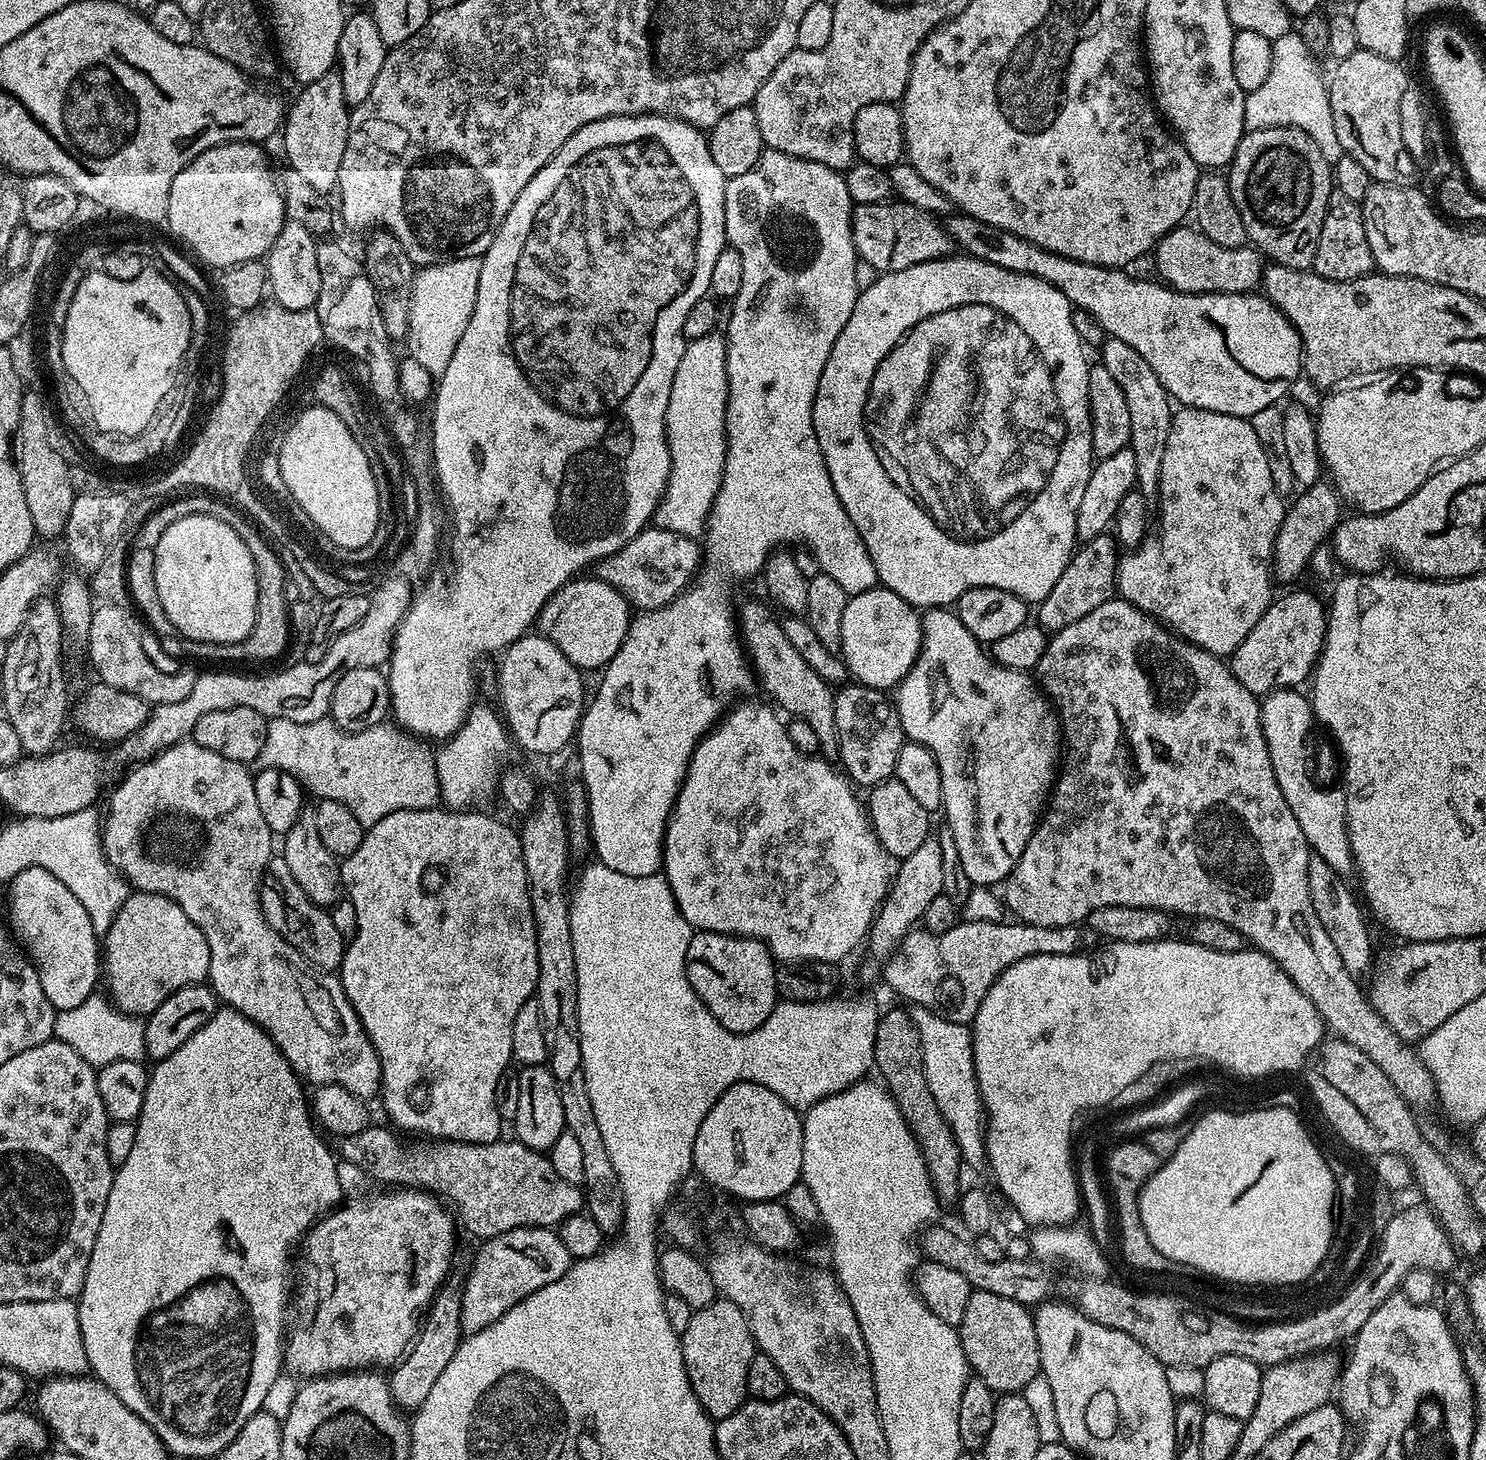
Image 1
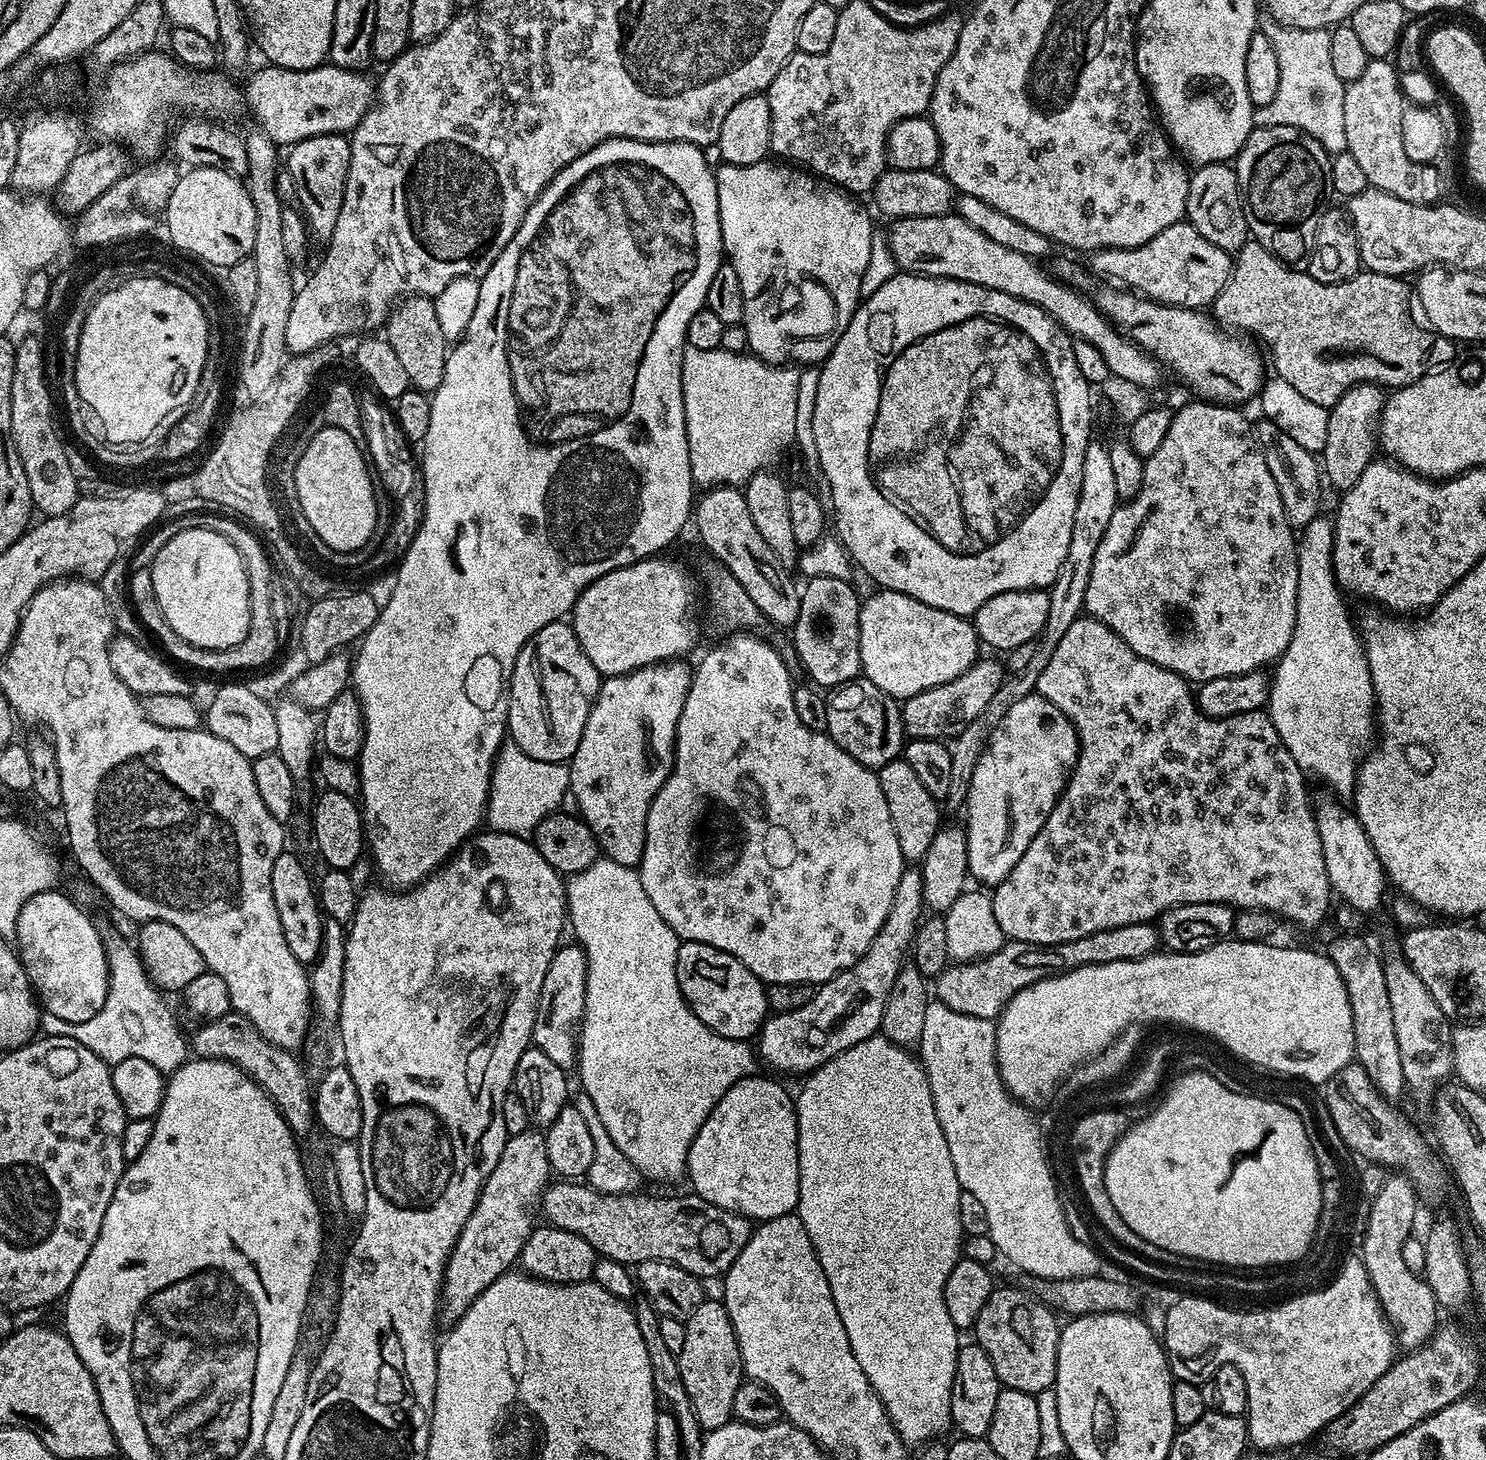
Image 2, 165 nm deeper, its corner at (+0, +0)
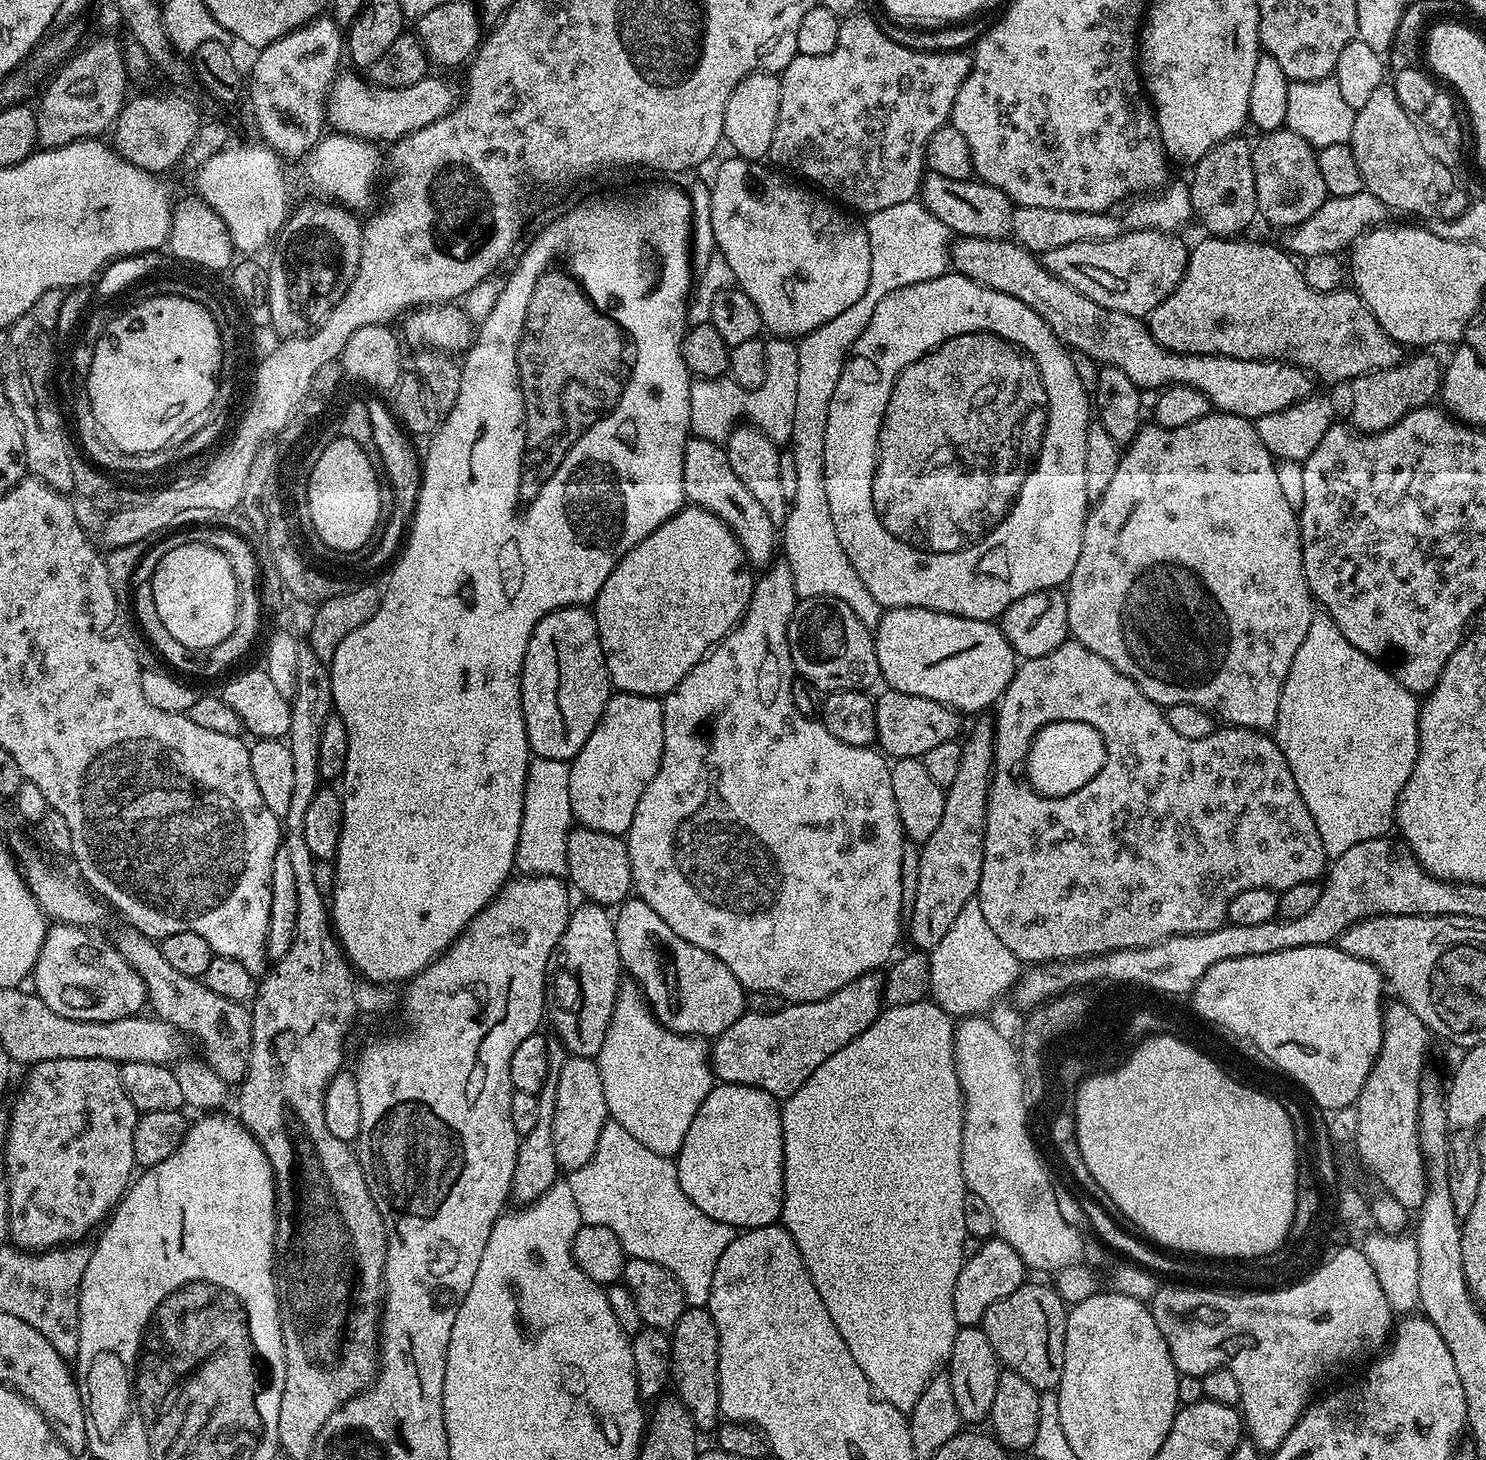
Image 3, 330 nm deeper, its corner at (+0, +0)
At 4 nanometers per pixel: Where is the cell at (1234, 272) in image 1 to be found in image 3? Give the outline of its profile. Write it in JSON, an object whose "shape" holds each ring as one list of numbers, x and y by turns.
{"shape":[[1124,230,1119,236,1102,242,1074,242,1071,246,1058,246,1058,250,1043,253,1042,263,1046,271,1062,278,1066,286,1074,286,1078,294,1086,294,1086,298,1098,302,1098,306,1144,318,1176,289,1178,282,1184,277,1190,248,1180,238,1170,232]]}

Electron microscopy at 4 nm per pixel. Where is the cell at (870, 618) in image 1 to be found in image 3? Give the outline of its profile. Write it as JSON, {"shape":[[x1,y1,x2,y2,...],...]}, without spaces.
{"shape":[[929,608,887,609,876,624,874,639,880,674,891,691,918,694,918,698,930,698,961,714,980,714,991,709,1006,686,1010,686,1010,678,1014,678,1018,667,1016,652,993,621,951,616]]}

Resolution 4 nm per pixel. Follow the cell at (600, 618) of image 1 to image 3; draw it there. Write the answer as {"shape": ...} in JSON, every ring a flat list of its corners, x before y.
{"shape":[[685,506,680,509,678,514,674,514,666,522,662,522,662,526,658,526,658,530,654,530,654,534,650,534,642,542,638,542,638,546,631,548,620,559,618,566,614,566,610,578,606,578,606,582,602,582,602,590,594,601,598,638,602,642,602,650,608,667,608,678,612,682,613,689,616,692,629,692,635,696,657,698,663,698,672,692,674,686,678,686,678,682,682,682,682,678,686,678,686,674,690,674,690,670,694,670,696,663,703,660,740,623,744,611,748,608,748,599,752,597,754,576,751,574,753,575,749,568,749,562,744,557,742,546,736,540,734,533,723,521,706,509]]}

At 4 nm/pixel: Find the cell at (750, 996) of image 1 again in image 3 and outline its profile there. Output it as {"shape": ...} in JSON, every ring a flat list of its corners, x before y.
{"shape":[[625,900,615,909,614,923,620,963,626,969,627,975,629,972,633,976,629,977,643,992,648,1007,663,1028,669,1028,683,1036,715,1038,721,1036,730,1026,734,1026,734,1022,738,1022,738,1018,744,1015,746,990,740,985,738,978,734,978,734,974,730,974,730,970,726,970,726,966,718,962,714,954,686,942,686,938,678,938,678,934,674,934,674,930,670,930,670,926,666,926,666,922,662,922,662,918,658,918,658,914,654,914,654,910,650,910,644,900]]}

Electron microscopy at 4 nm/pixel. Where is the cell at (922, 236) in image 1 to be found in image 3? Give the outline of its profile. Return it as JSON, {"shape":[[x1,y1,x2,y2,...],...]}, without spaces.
{"shape":[[969,236,959,237,950,248,950,264,961,276,1026,302,1026,306,1030,306,1034,314,1038,314,1038,318,1042,318,1042,322,1046,322,1046,326,1050,326,1050,330,1054,330,1054,334,1069,349,1082,350,1082,354,1090,354,1090,358,1101,366,1122,370,1122,374,1126,374,1126,378,1130,378,1130,382,1137,384,1141,390,1148,390,1148,388,1163,390,1174,384,1188,384,1194,390,1202,390,1202,394,1206,394,1209,405,1215,411,1229,412,1253,422,1266,414,1286,410,1290,405,1313,395,1313,381,1309,373,1294,364,1285,364,1282,360,1243,360,1229,356,1184,356,1180,352,1166,350,1152,336,1152,331,1148,329,1147,323,1141,317,1122,314,1118,310,1106,310,1106,306,1098,306,1098,302,1086,298,1086,294,1078,294,1074,286,1066,286,1062,278,1046,271,1043,263,1028,249,1016,243,1015,239,991,240]]}

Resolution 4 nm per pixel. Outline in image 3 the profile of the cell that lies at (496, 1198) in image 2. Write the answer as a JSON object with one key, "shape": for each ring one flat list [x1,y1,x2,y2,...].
{"shape":[[552,1038,548,1040,548,1065,546,1066,546,1081,542,1090,537,1092,538,1115,534,1129,524,1137,521,1137,518,1150,518,1161,515,1162,514,1178,512,1179,512,1195,521,1205,528,1205,540,1197,556,1183,560,1167,554,1158,553,1122,555,1111,555,1099,558,1094,558,1077,562,1074,562,1066,568,1061,568,1051,562,1046,562,1042]]}

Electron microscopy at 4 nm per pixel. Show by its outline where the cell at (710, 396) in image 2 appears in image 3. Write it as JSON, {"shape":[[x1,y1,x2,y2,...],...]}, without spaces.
{"shape":[[772,338,766,343,766,379,762,386,748,392,731,378,719,380,693,379,690,390,690,422,693,437,717,442,728,439,732,429,745,420,755,425,773,443,784,446,794,430,794,405,798,399,798,347,791,339]]}

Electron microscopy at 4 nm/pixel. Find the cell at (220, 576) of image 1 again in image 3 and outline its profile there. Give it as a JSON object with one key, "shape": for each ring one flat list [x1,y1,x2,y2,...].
{"shape":[[183,544,174,550,170,550,158,562,158,566,152,575,150,585,154,594,154,606,158,610,158,618,170,634,174,634,177,644,193,650,198,648,213,648,222,642,222,638,230,638,236,621,236,603,238,602,238,590,236,589,236,575,226,562,226,554,222,554,216,548,205,544]]}

